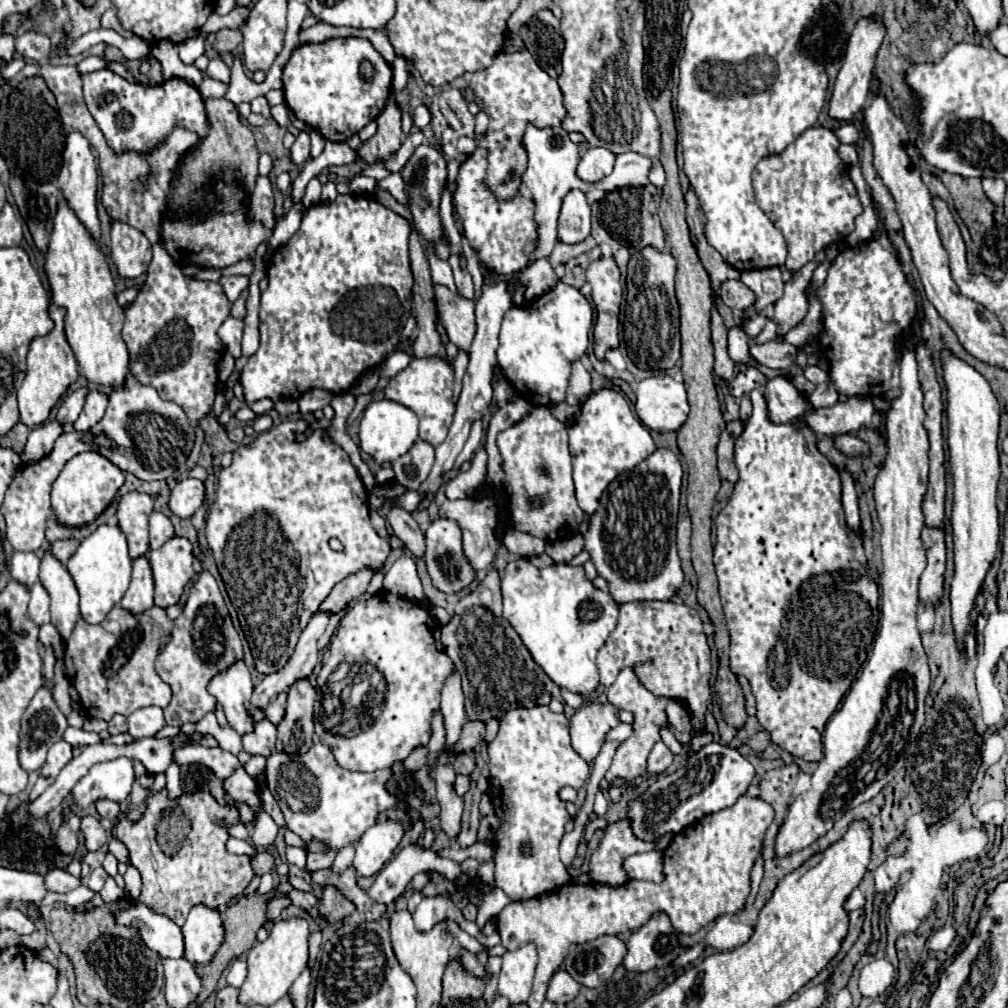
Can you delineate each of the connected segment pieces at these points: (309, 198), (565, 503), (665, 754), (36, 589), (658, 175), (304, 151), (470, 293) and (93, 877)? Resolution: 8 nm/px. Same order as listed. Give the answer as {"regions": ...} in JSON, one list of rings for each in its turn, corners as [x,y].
{"regions":[[[[313,177],[309,183],[307,183],[307,189],[305,189],[305,195],[301,199],[301,203],[305,207],[311,207],[315,203],[319,203],[319,195],[321,195],[321,183],[317,177]]],[[[535,407],[519,423],[499,433],[497,447],[503,457],[503,489],[511,503],[513,527],[547,543],[577,533],[585,513],[575,499],[565,423],[557,421],[547,407]]],[[[663,741],[655,743],[655,747],[653,747],[651,755],[649,755],[649,763],[647,763],[649,773],[661,775],[661,773],[667,771],[667,767],[669,767],[671,763],[673,763],[673,753],[667,749],[667,745],[665,745]]],[[[41,583],[31,587],[31,601],[29,601],[29,619],[37,625],[49,623],[49,595]]],[[[654,159],[655,166],[651,169],[649,174],[649,181],[651,184],[655,185],[659,190],[662,190],[663,185],[665,185],[665,172],[658,159]]],[[[301,131],[301,135],[295,139],[291,147],[291,157],[295,163],[305,163],[309,159],[309,135]]],[[[451,253],[449,257],[449,265],[453,267],[453,275],[455,275],[455,283],[457,283],[457,289],[463,297],[467,299],[475,299],[475,285],[473,285],[473,279],[467,271],[459,269],[459,261],[457,261],[457,253]]],[[[97,867],[95,871],[91,871],[89,881],[87,881],[87,887],[89,887],[91,891],[101,891],[105,879],[107,879],[107,871],[105,871],[103,867]]]]}

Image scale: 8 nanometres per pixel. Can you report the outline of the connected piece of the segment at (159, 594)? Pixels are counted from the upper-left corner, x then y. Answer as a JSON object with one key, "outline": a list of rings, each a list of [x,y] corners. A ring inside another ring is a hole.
{"outline":[[[173,537],[161,549],[149,551],[147,559],[153,571],[155,605],[163,609],[175,605],[185,585],[203,569],[193,555],[193,545],[185,537]]]}

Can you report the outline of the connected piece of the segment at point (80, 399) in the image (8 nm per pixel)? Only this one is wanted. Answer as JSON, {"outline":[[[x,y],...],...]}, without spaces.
{"outline":[[[77,389],[77,391],[73,391],[73,393],[61,403],[55,421],[59,421],[59,423],[75,423],[77,417],[79,417],[79,413],[81,413],[81,409],[83,409],[85,395],[87,395],[85,389]]]}

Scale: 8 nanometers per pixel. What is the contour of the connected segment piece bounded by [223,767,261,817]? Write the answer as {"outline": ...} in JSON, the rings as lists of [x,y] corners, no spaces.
{"outline":[[[243,767],[233,771],[233,775],[229,775],[227,779],[223,779],[223,789],[233,799],[233,803],[237,803],[237,805],[245,803],[255,811],[255,817],[259,815],[261,799],[259,799],[257,781],[253,777],[249,777]]]}

